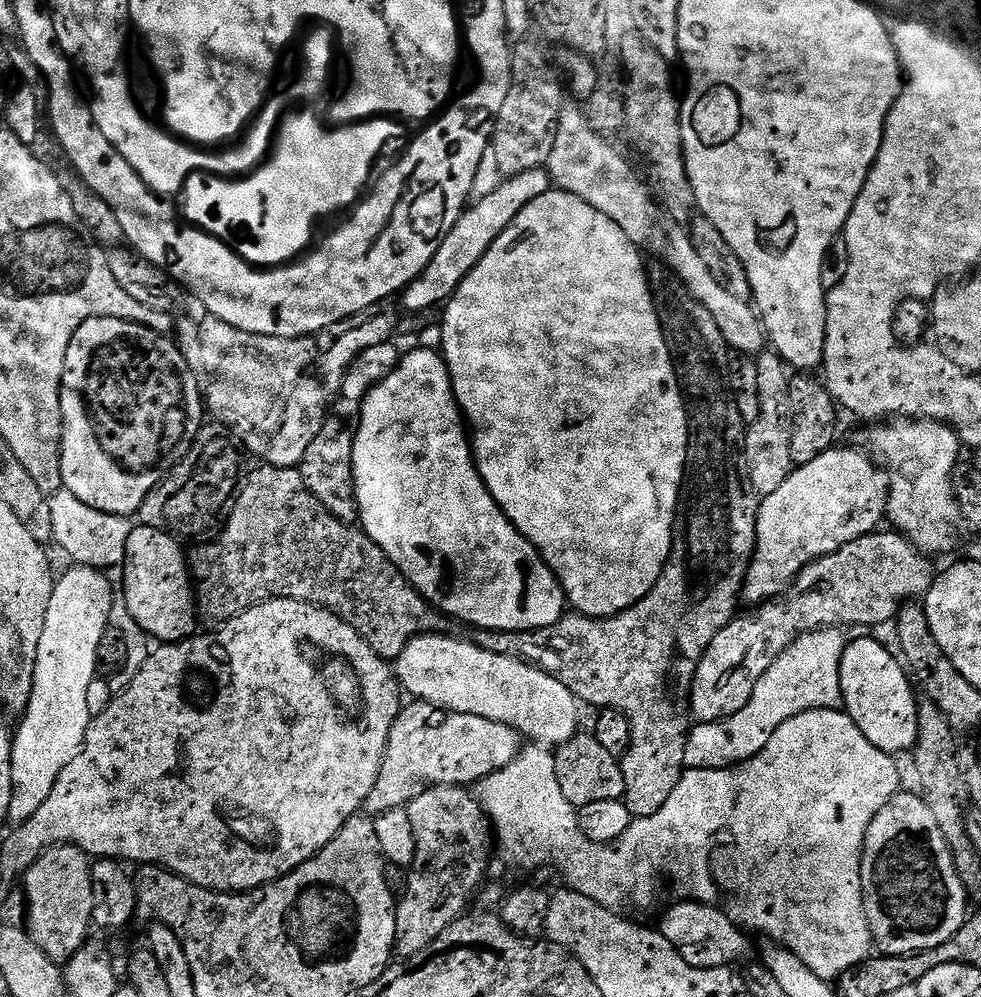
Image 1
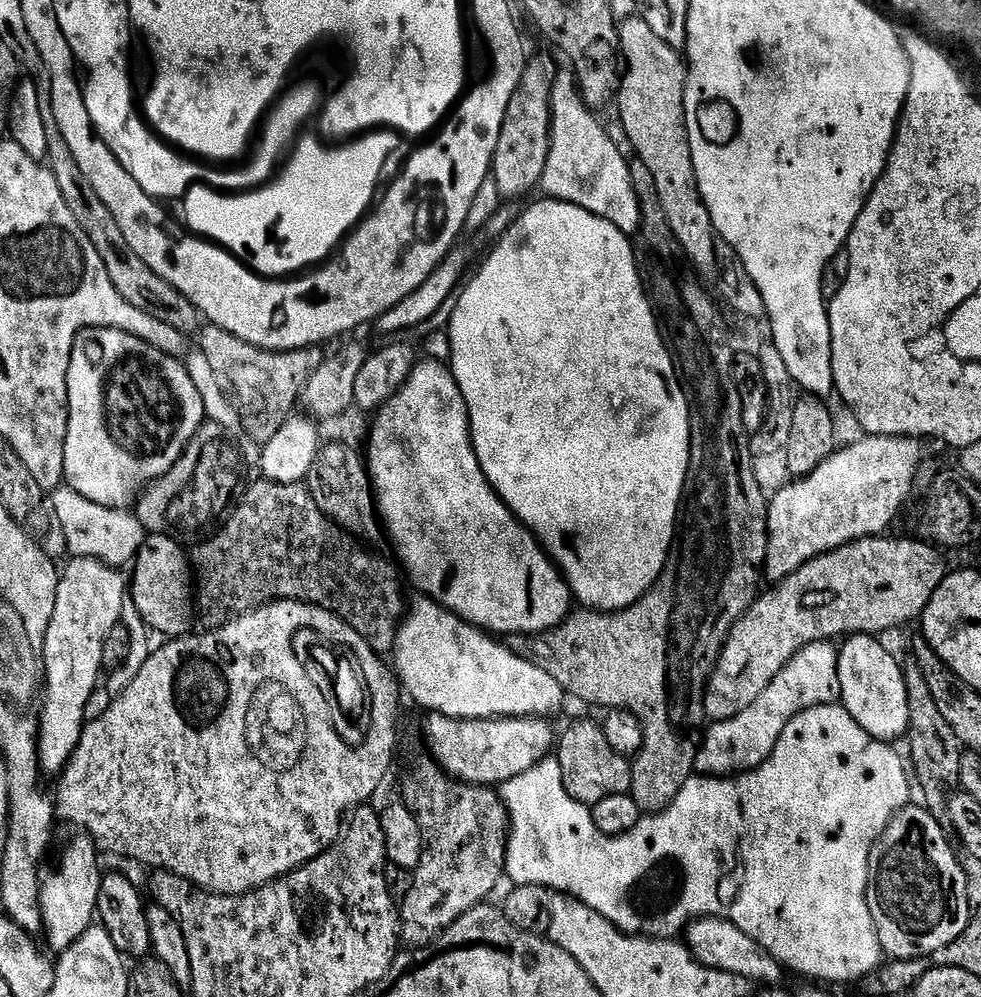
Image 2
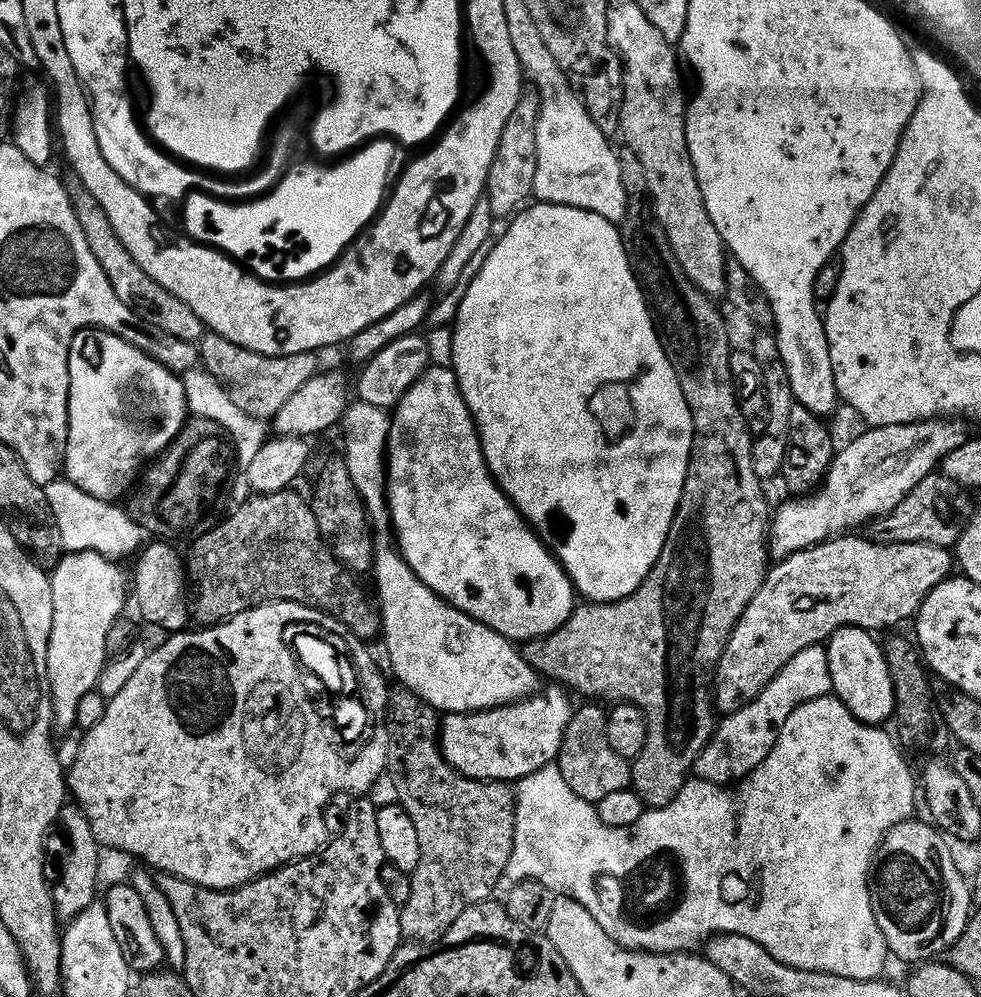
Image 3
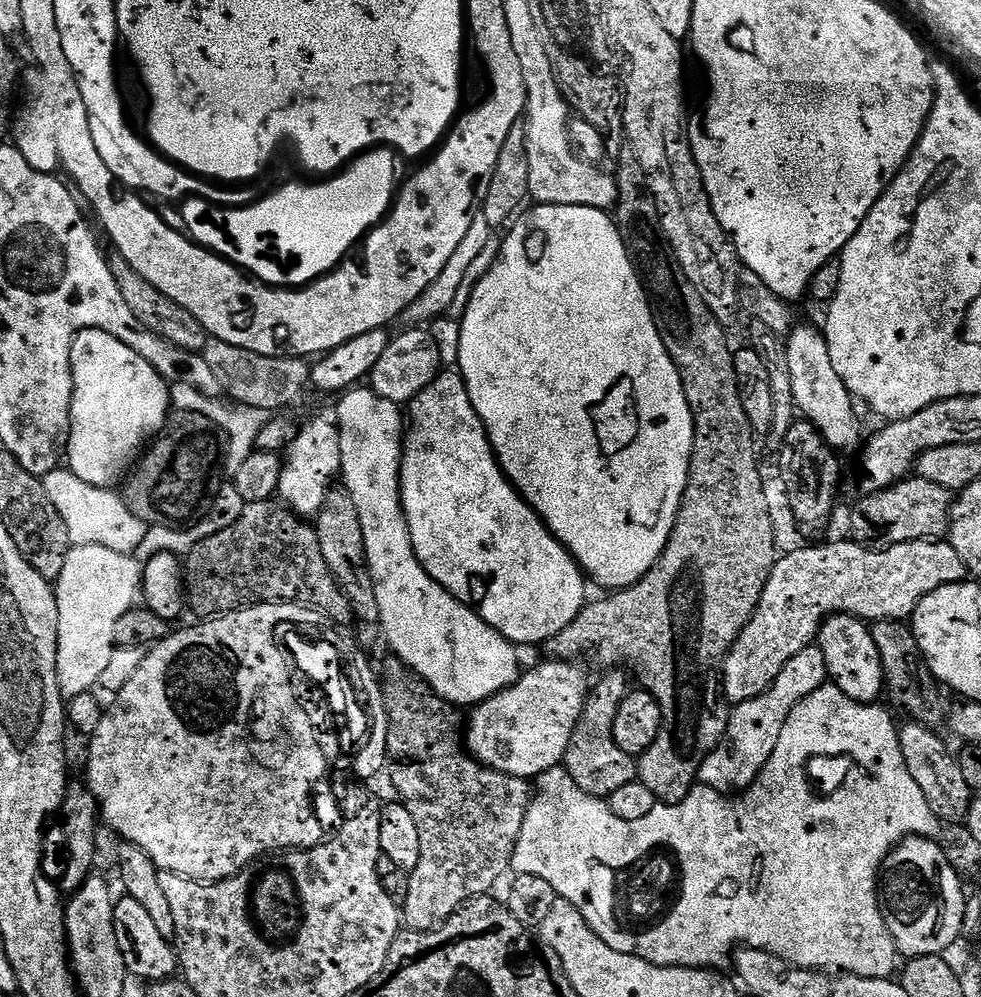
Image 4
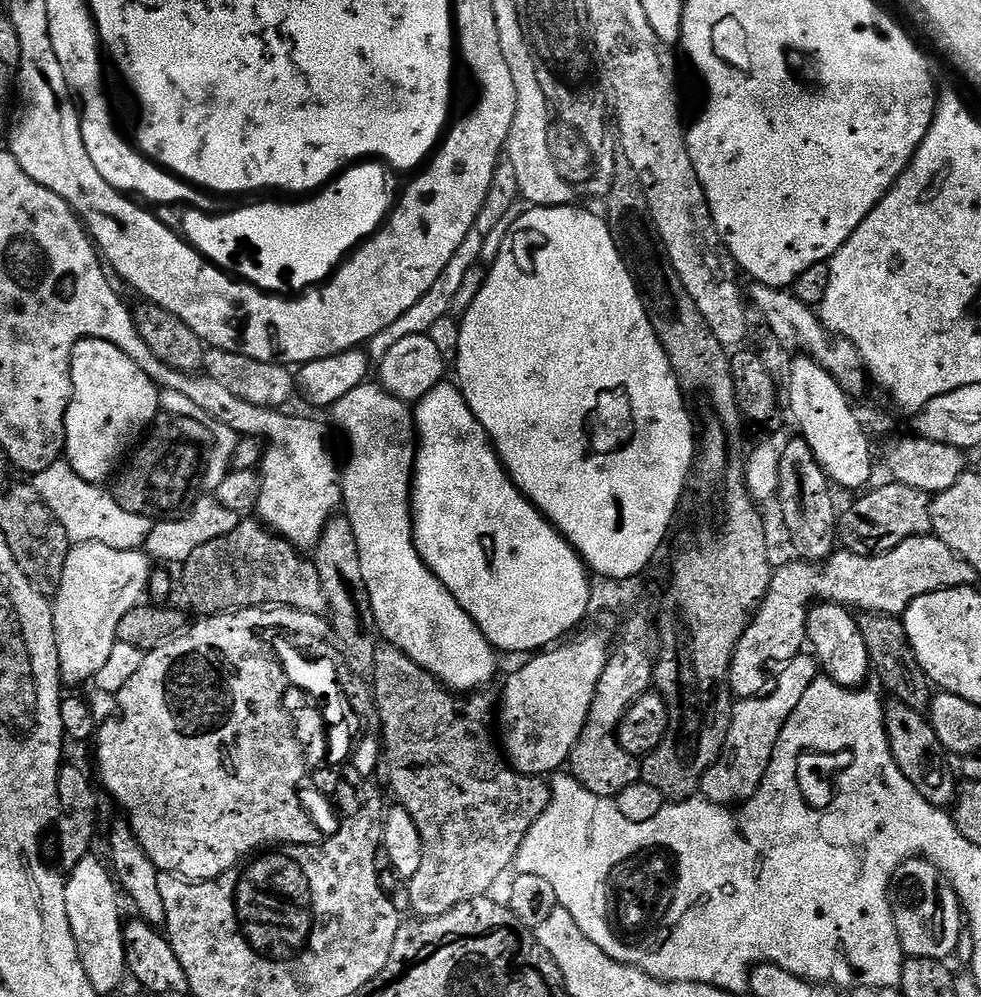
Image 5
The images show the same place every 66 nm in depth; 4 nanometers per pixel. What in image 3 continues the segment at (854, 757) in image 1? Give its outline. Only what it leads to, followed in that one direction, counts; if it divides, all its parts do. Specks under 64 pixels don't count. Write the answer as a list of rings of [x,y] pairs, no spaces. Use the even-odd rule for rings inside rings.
[[[835,694],[806,702],[798,706],[790,718],[786,718],[786,726],[782,726],[782,734],[774,750],[770,750],[766,762],[762,762],[762,766],[755,768],[744,780],[735,786],[725,786],[689,779],[687,786],[680,791],[674,802],[670,802],[670,806],[645,811],[644,817],[629,828],[611,828],[604,824],[597,805],[578,798],[578,794],[566,786],[566,778],[562,778],[562,770],[558,766],[543,768],[515,785],[516,833],[506,875],[517,882],[542,882],[542,886],[557,896],[569,896],[582,902],[582,906],[594,914],[598,926],[602,926],[602,930],[606,930],[606,934],[610,934],[616,944],[629,948],[631,952],[661,952],[671,956],[675,952],[692,954],[703,949],[713,936],[738,934],[742,938],[754,938],[754,942],[770,950],[778,962],[798,970],[838,974],[842,978],[855,980],[881,979],[885,975],[884,967],[890,961],[890,953],[886,938],[878,926],[878,918],[874,918],[870,877],[874,872],[876,851],[884,841],[884,835],[903,820],[913,819],[917,815],[916,800],[918,804],[917,777],[908,769],[899,746],[883,731],[883,727],[872,727],[859,721]]]

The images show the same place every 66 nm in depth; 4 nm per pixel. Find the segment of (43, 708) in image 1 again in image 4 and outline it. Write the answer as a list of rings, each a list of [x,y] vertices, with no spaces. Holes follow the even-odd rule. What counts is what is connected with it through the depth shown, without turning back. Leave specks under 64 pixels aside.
[[[75,545],[66,554],[66,566],[54,582],[58,602],[58,686],[65,698],[93,691],[114,651],[114,622],[137,603],[142,588],[142,564],[127,552],[106,550],[106,546]]]

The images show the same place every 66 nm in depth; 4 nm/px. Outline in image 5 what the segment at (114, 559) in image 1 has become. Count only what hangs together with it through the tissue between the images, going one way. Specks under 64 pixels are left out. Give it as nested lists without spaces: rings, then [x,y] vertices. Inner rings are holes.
[[[73,475],[71,479],[72,488],[64,489],[56,484],[50,485],[48,492],[46,491],[46,499],[56,517],[64,524],[66,534],[73,545],[101,544],[114,546],[114,550],[131,552],[145,543],[154,525],[153,521],[147,516],[130,514],[122,510],[111,491],[103,492],[103,487],[93,486],[78,475]]]

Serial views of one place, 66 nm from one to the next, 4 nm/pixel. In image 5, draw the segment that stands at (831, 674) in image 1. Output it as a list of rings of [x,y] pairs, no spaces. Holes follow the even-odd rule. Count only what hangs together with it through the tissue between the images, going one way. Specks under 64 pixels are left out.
[[[815,655],[795,656],[786,667],[780,669],[771,691],[754,696],[750,700],[737,699],[733,703],[732,725],[724,743],[724,752],[716,759],[714,766],[706,770],[700,783],[699,795],[703,799],[709,800],[712,804],[739,806],[755,794],[770,766],[770,758],[778,746],[785,722],[790,718],[790,714],[794,714],[798,702],[802,702],[806,690],[810,690],[810,686],[821,672]]]

